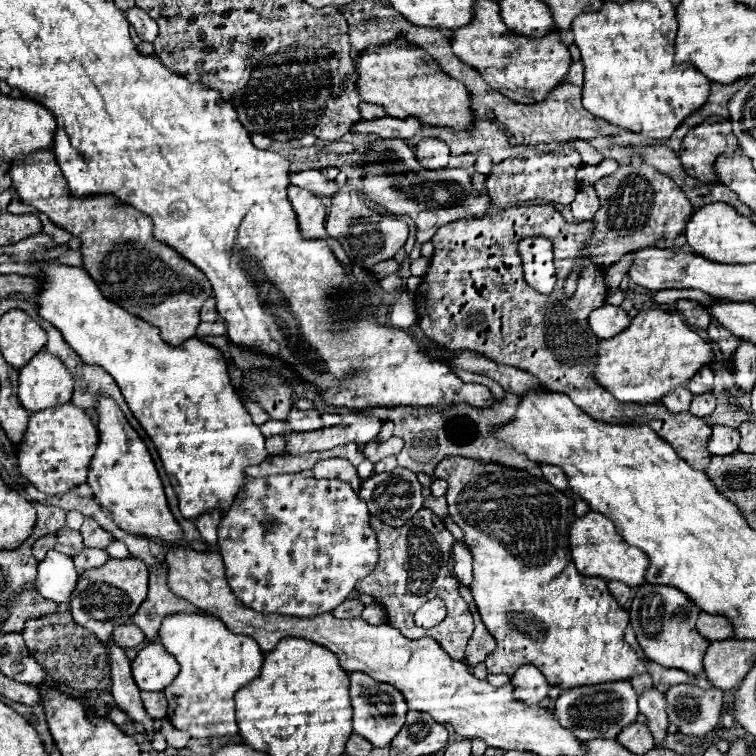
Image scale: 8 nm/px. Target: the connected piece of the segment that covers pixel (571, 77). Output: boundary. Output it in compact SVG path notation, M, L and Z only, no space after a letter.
M574 62L574 64L570 66L570 70L568 70L566 80L568 80L568 82L572 82L572 84L576 84L576 86L582 86L582 74L584 74L582 62Z

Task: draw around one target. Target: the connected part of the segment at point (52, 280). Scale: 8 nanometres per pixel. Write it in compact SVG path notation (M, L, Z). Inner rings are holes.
M46 264L44 268L44 292L38 300L40 316L56 326L68 346L86 362L102 366L120 386L126 404L132 414L146 430L150 440L154 442L164 470L170 478L170 484L178 496L180 512L186 518L196 518L210 510L228 510L232 506L234 494L246 484L244 468L260 464L268 458L264 436L260 428L252 422L246 406L242 404L238 392L234 390L226 360L222 354L200 340L186 340L180 346L164 344L156 326L146 324L138 316L132 316L100 296L96 284L92 284L90 276L82 268Z

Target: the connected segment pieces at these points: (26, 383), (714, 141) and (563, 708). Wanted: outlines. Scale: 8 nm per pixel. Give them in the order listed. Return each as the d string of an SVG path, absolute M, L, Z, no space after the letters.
M40 350L18 370L18 400L28 412L70 402L74 390L68 368L50 352Z
M704 120L702 124L690 128L686 138L682 140L682 148L678 152L684 170L690 176L696 176L702 182L716 182L714 176L714 160L718 154L734 152L738 148L736 136L732 134L730 120L710 122Z
M618 680L616 684L596 684L592 688L572 688L572 692L562 692L556 700L556 716L564 728L570 728L580 740L594 738L616 738L616 734L638 716L636 690L628 680Z

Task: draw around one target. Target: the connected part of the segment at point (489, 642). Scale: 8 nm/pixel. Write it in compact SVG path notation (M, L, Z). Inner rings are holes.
M458 582L458 588L460 588L460 596L466 600L466 604L468 604L470 612L472 612L474 624L476 624L474 634L472 634L472 638L468 640L468 646L466 646L466 664L468 664L468 666L476 666L476 664L484 662L486 656L496 648L496 640L492 638L492 634L490 634L490 632L486 630L486 626L482 624L480 614L478 614L476 606L474 606L474 600L472 600L470 590L468 590L462 582Z

